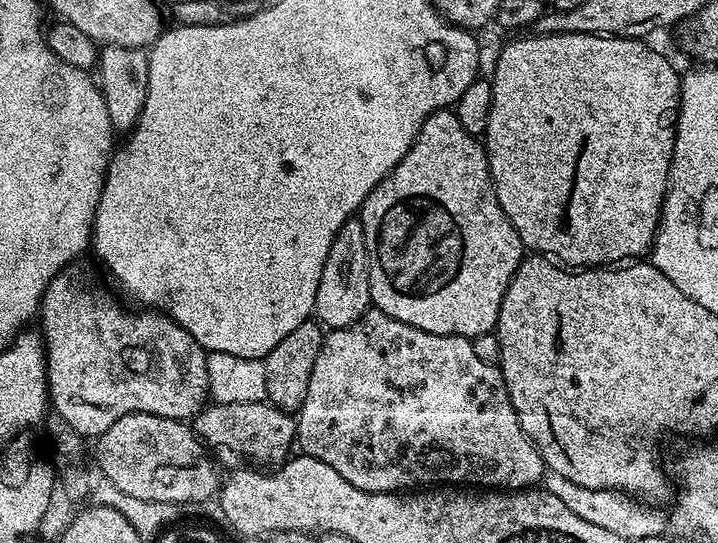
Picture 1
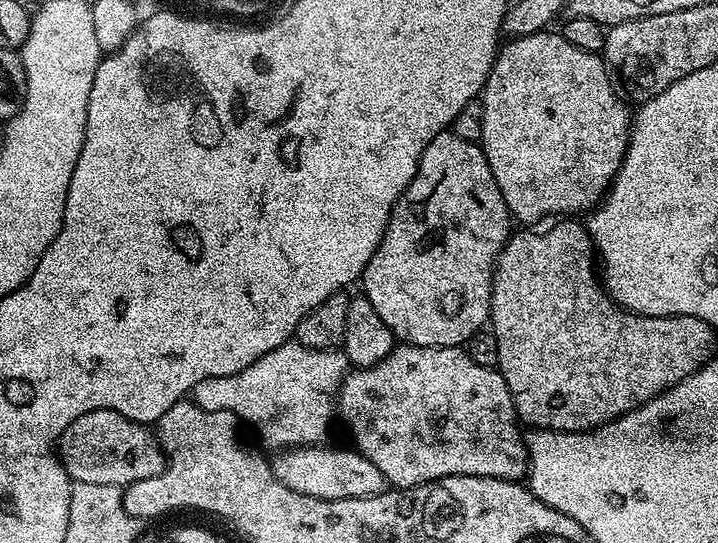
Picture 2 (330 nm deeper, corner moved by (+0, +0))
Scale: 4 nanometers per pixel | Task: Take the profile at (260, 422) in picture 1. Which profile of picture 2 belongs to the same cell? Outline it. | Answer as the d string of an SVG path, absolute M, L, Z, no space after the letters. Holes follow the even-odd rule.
M301 444L299 448L286 448L275 453L276 457L271 457L272 473L278 478L278 482L282 482L282 486L286 486L290 490L294 490L298 494L306 494L310 498L322 498L323 500L353 500L354 498L366 498L367 496L381 496L386 490L386 481L382 470L378 470L378 466L374 466L374 462L370 462L370 458L360 455L355 450L347 452L344 448L328 448L329 446L321 446L318 444Z

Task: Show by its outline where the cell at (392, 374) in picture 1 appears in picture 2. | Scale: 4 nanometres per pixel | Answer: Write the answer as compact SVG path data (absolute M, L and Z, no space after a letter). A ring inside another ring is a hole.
M401 343L382 362L349 371L340 386L338 420L348 427L356 443L355 451L370 458L396 490L416 488L447 476L485 476L520 482L528 475L526 436L523 431L520 433L516 407L502 374L496 368L478 366L460 346L415 348Z

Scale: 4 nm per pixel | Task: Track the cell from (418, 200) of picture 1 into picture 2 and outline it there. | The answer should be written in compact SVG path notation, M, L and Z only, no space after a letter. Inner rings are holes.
M451 130L440 132L426 150L422 150L422 158L418 162L418 170L406 186L406 190L398 198L398 202L392 207L392 213L388 219L386 230L380 239L380 245L374 250L370 262L364 267L362 277L362 295L374 306L374 314L386 322L386 326L392 331L397 341L412 344L415 348L454 348L467 345L468 339L481 331L489 323L492 311L492 272L496 269L496 260L500 252L508 242L510 229L508 229L510 213L506 202L502 198L502 190L498 190L498 182L494 182L494 174L490 174L490 166L486 162L486 154L483 148L475 140L458 138Z

